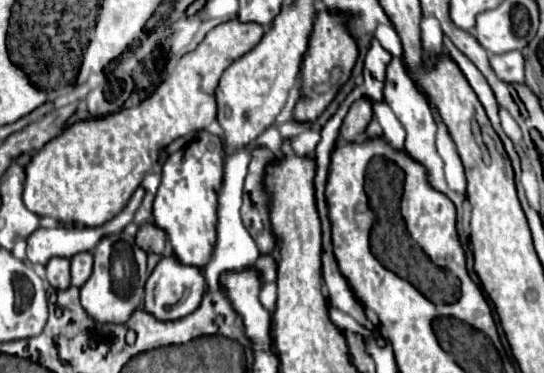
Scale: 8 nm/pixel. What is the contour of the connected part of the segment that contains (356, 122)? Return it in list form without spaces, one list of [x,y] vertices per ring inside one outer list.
[[[368,98],[356,100],[344,118],[340,136],[344,140],[352,140],[356,134],[364,134],[370,120],[372,120],[372,102]]]

